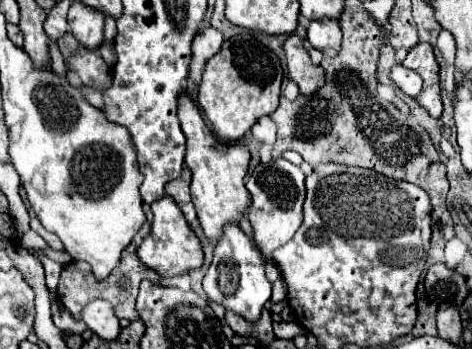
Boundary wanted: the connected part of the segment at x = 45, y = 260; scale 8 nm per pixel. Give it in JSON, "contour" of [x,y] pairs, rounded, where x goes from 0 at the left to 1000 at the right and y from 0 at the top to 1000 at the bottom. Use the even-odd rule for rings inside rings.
{"contour":[[[83,716],[78,725],[95,774],[97,819],[104,822],[108,834],[117,834],[123,819],[131,762],[119,748],[104,742],[100,734],[95,734],[89,716]]]}

